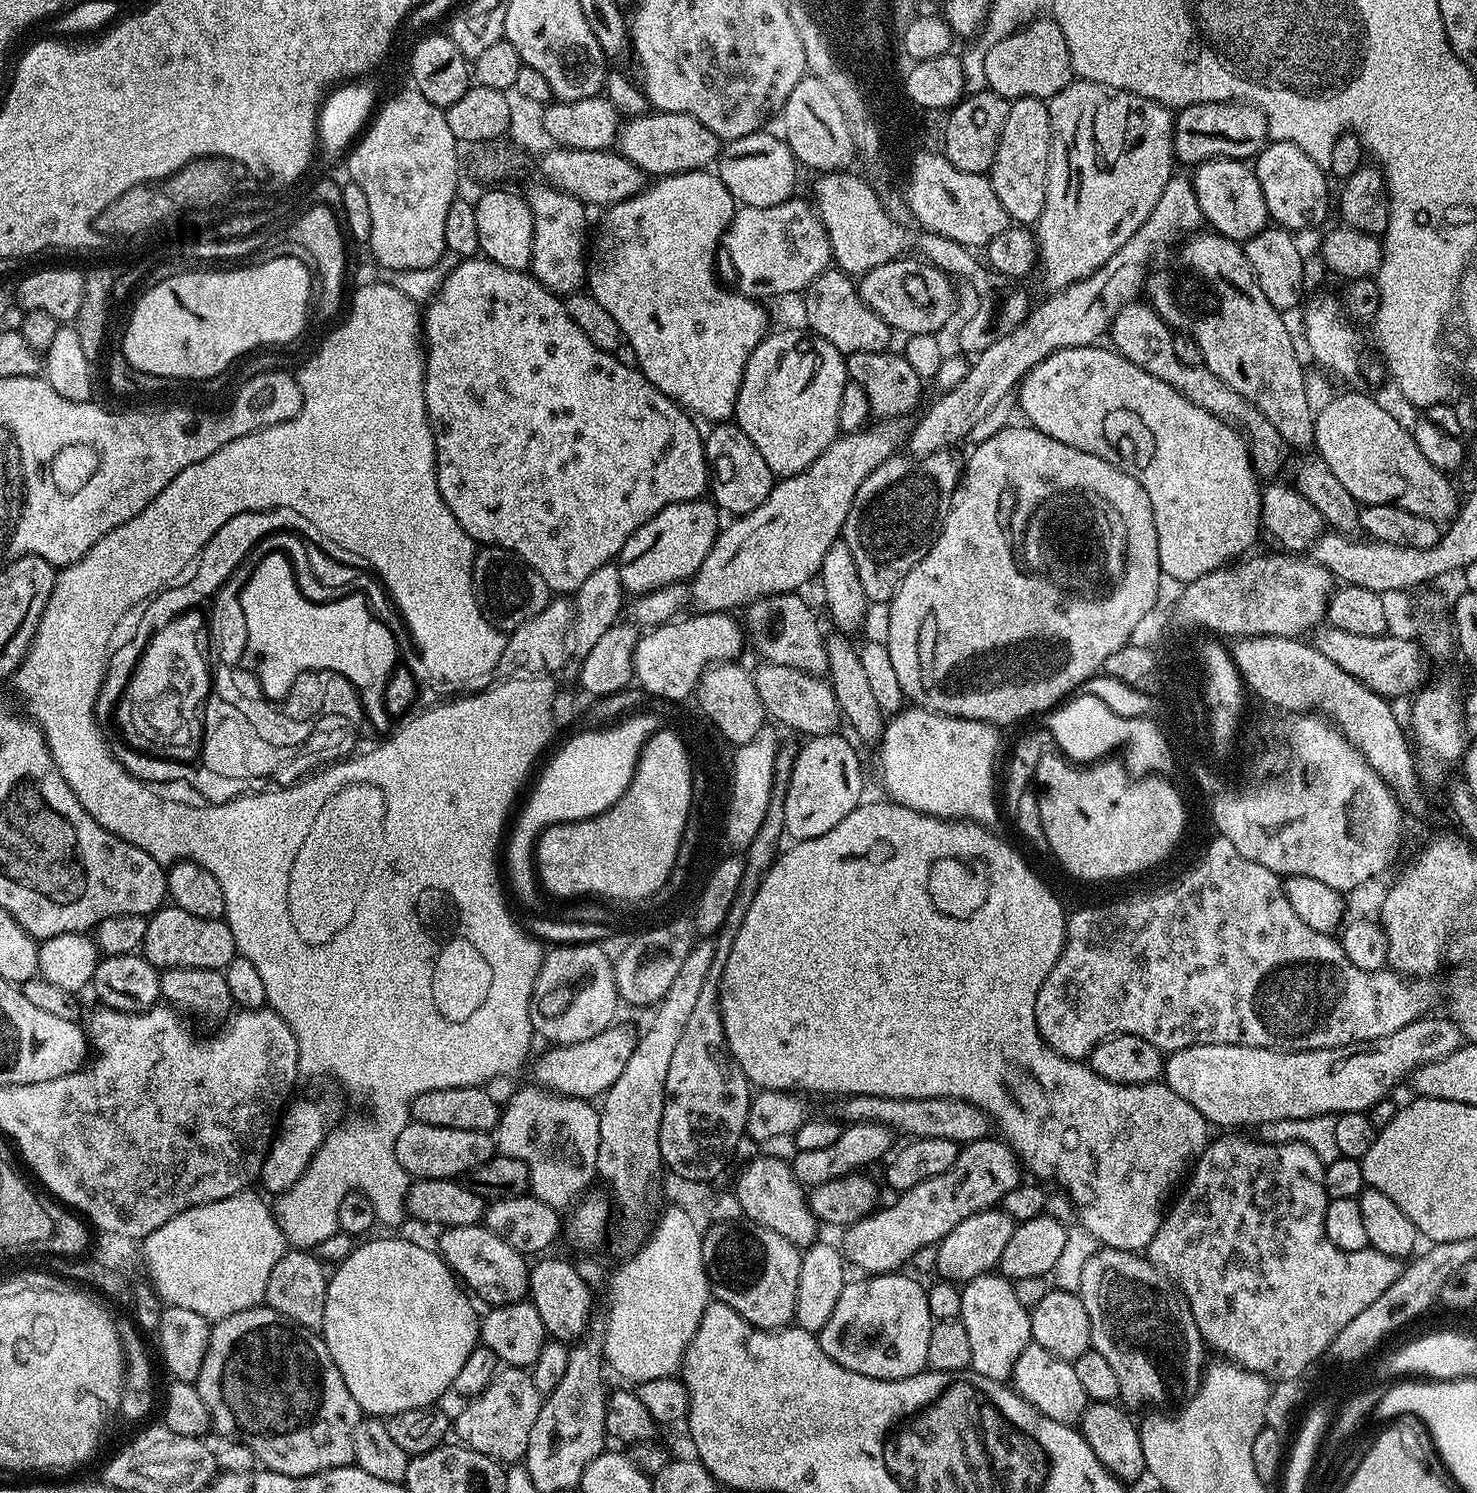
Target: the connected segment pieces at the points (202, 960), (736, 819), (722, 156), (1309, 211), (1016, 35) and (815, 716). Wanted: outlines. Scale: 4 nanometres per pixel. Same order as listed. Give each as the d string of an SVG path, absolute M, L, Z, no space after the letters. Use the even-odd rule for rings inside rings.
M165 906L147 917L147 921L142 954L157 970L165 968L223 970L238 954L234 934L227 919L194 918L194 914L186 914L186 910Z
M766 726L750 742L739 745L732 758L731 792L729 794L728 811L722 833L728 839L729 849L744 850L758 832L766 817L767 807L770 806L772 783L774 782L774 758L778 741ZM739 848L739 849L736 849Z
M767 130L751 132L737 140L727 141L718 157L720 181L730 190L737 205L746 208L778 206L793 199L798 161L790 146L779 135Z
M1277 140L1261 148L1254 160L1254 171L1266 198L1269 217L1279 227L1300 234L1303 228L1316 228L1327 218L1329 177L1297 144Z
M1037 18L1016 32L1010 33L1006 39L994 42L985 58L985 72L988 79L987 87L1005 98L1022 96L1050 98L1054 94L1058 94L1060 89L1065 88L1070 83L1068 47L1061 37L1059 26L1047 18Z
M761 663L760 669L752 672L752 681L758 690L765 713L780 724L793 728L796 732L805 732L805 737L826 736L837 731L836 723L841 723L840 707L832 693L832 685L827 679L813 676L790 666L778 666Z

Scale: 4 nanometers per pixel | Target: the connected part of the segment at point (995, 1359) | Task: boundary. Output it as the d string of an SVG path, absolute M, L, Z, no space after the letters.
M999 1274L979 1276L960 1288L962 1310L960 1323L966 1326L970 1338L971 1371L991 1380L1011 1381L1018 1354L1032 1343L1032 1318L1030 1309L1014 1298L1014 1283Z

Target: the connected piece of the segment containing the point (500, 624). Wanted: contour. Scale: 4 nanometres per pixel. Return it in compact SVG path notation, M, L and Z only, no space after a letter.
M484 546L479 549L472 563L472 589L482 614L493 626L505 634L512 632L522 622L542 614L550 599L550 589L531 566L506 548Z

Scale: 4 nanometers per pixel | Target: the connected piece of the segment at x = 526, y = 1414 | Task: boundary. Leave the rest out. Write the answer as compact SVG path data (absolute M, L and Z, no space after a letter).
M501 1367L496 1377L488 1383L480 1396L471 1397L468 1404L454 1416L454 1436L464 1447L478 1454L486 1454L505 1466L523 1461L530 1430L538 1418L542 1395L535 1388L531 1375L522 1368Z

